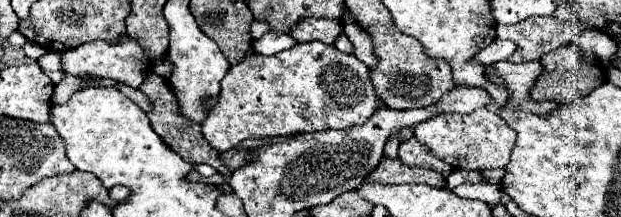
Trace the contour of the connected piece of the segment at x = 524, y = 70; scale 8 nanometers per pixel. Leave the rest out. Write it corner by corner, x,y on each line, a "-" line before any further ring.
500,61
494,65
486,65
484,77
490,79
492,75
496,75
504,79
504,87
510,92
509,108
515,107
536,115
548,115
557,108
557,104
552,101
536,102
528,95
530,87
534,85
534,79
538,79
538,71
542,71
540,61
526,61
526,63

